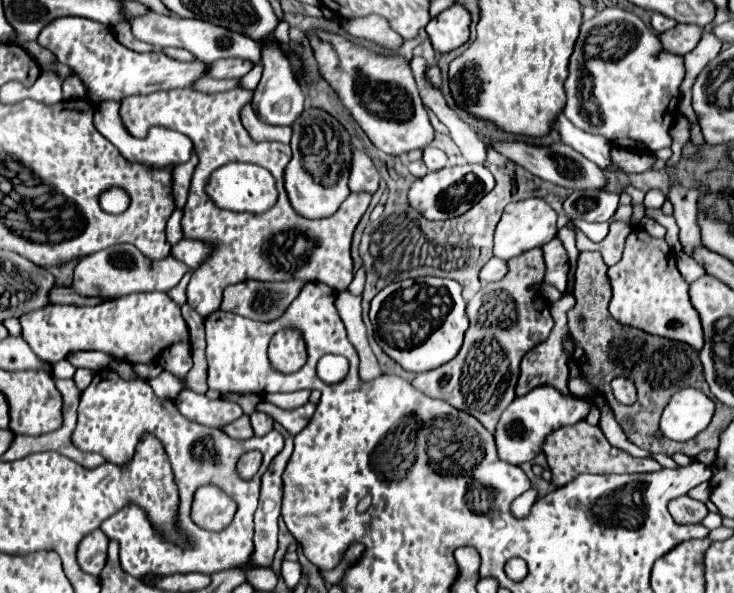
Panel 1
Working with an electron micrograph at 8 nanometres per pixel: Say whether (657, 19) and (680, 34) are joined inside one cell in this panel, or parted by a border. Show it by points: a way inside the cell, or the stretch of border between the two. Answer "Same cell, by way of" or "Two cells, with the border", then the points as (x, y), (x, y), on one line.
Two cells, with the border (658, 35), (662, 32), (666, 32), (666, 30), (670, 30), (670, 28), (676, 26), (677, 23)

